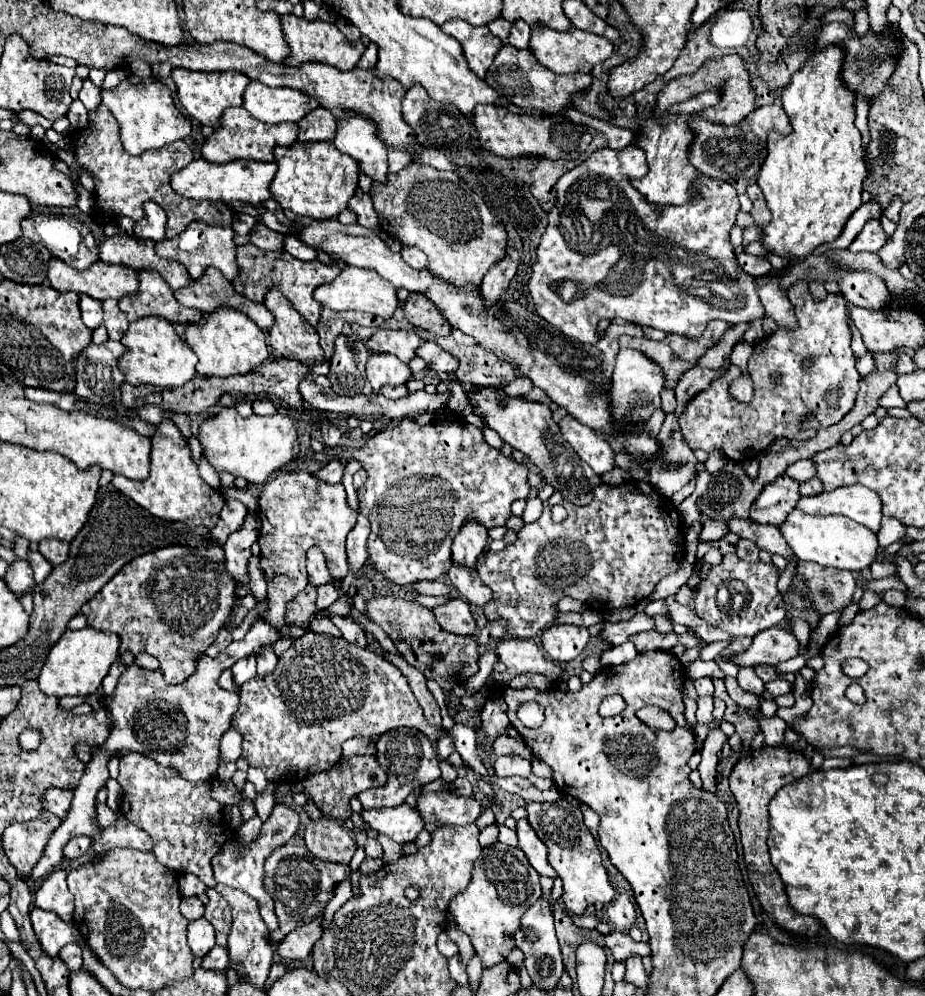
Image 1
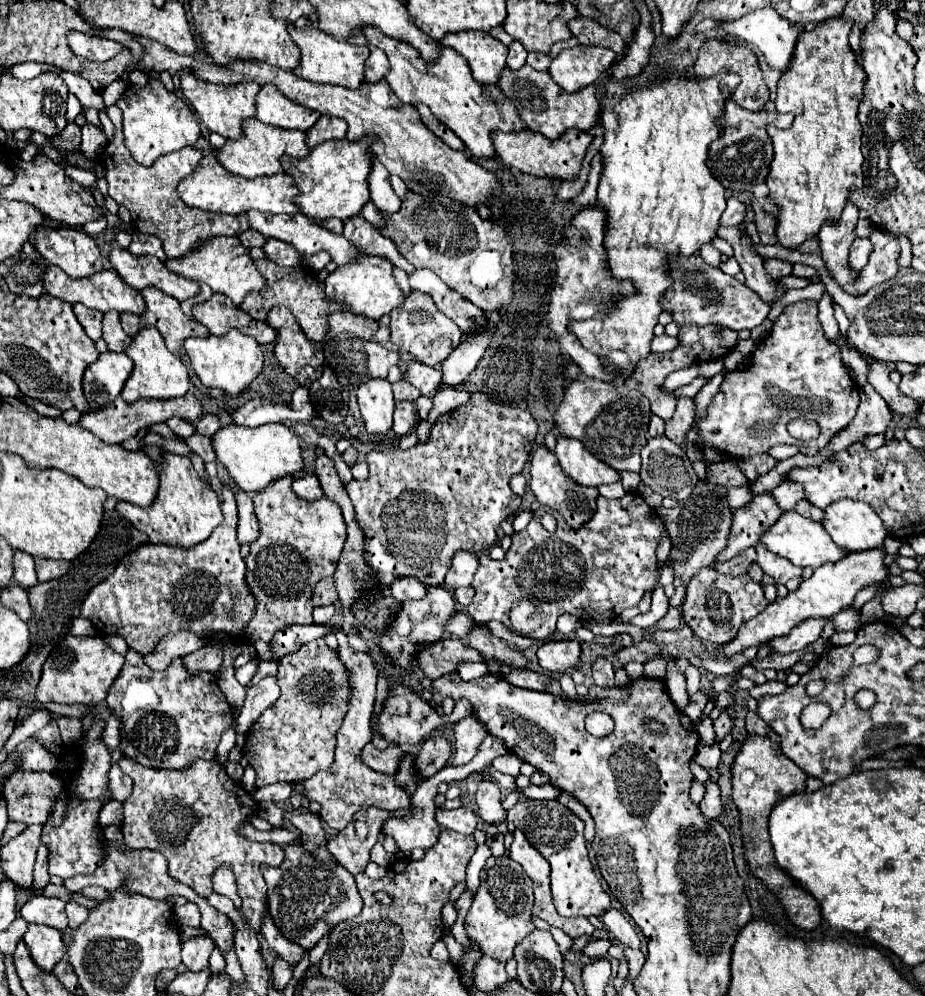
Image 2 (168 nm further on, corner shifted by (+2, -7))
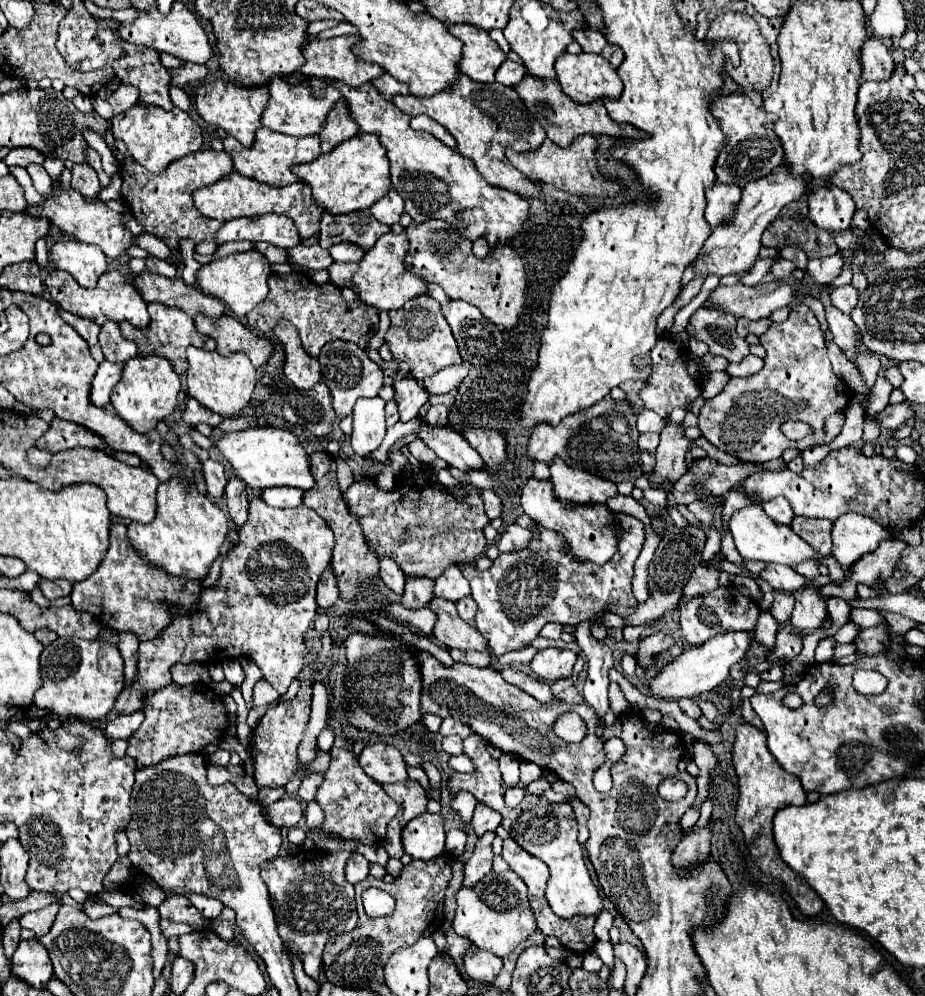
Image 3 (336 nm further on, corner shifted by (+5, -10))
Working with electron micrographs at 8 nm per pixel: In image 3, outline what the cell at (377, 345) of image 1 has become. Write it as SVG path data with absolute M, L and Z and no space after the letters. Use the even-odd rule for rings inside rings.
M332 341L328 343L320 357L318 357L320 365L322 365L322 383L328 385L330 393L332 393L332 403L334 403L334 411L338 417L348 417L352 415L352 407L356 403L356 399L360 397L376 397L378 391L382 389L382 369L368 359L366 351L352 345L352 343L344 343L344 341Z

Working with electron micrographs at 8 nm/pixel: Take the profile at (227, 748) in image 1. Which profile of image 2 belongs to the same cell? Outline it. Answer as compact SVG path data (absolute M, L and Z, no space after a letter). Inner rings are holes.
M265 676L259 684L247 688L245 704L235 720L235 732L247 734L251 722L259 714L263 714L263 710L267 710L271 704L275 704L277 698L279 698L279 686L277 686L277 680L273 676Z

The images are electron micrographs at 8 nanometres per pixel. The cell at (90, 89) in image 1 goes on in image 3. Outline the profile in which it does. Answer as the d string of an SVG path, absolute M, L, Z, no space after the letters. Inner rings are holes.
M80 163L72 167L72 189L80 191L86 197L86 201L98 199L98 191L100 191L98 175L88 163Z

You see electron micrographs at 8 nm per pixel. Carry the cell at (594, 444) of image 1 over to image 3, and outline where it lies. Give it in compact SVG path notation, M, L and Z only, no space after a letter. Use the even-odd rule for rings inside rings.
M560 459L550 467L550 483L554 497L564 505L606 503L618 495L614 483L596 479L596 475L588 475L586 471L572 471L572 467L564 467Z

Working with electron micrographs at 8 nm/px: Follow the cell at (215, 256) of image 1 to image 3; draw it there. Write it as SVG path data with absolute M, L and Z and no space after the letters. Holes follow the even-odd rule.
M258 251L250 253L236 253L218 261L212 261L208 265L202 265L198 271L198 285L206 295L212 295L226 303L226 307L236 313L236 317L244 317L250 313L258 303L262 303L268 295L268 275L270 275L270 263L266 257Z

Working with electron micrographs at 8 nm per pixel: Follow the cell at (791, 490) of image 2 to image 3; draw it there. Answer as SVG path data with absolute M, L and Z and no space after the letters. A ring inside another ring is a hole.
M772 499L772 501L764 503L762 509L776 523L782 523L782 525L790 525L792 523L794 513L792 513L792 507L788 507L788 501L786 499Z

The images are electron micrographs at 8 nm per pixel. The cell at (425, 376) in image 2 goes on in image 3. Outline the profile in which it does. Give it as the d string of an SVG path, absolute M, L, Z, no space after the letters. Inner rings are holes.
M412 377L406 379L396 379L394 381L394 399L398 403L398 413L400 413L400 421L410 421L414 419L422 405L428 401L428 393L424 391L424 387L420 387L420 383Z

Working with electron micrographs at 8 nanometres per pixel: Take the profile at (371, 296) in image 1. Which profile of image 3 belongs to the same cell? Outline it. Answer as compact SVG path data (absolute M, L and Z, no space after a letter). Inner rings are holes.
M386 233L382 235L376 245L358 261L358 263L334 263L328 273L330 273L330 279L336 287L344 289L344 287L350 287L364 303L376 307L376 309L384 309L384 311L390 311L390 309L400 309L406 301L414 299L414 297L420 297L420 295L426 295L428 293L428 285L424 279L418 279L418 275L410 273L404 265L404 255L408 253L408 235L406 233Z

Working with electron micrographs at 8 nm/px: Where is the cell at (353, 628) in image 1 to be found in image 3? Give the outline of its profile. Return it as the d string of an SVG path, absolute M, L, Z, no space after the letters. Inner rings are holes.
M336 735L330 757L330 767L324 773L324 783L316 795L316 803L326 815L322 831L342 835L344 839L356 839L364 845L382 843L386 837L386 825L398 811L396 803L392 803L392 799L384 795L384 789L362 771L352 753L352 741L348 737Z

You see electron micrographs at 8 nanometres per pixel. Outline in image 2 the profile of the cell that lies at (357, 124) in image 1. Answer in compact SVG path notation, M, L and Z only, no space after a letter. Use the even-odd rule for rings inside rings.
M373 156L371 160L371 174L369 174L369 192L371 192L371 200L377 206L377 210L381 212L397 212L401 206L399 196L393 192L391 182L389 182L389 172L387 168L377 160L377 156Z

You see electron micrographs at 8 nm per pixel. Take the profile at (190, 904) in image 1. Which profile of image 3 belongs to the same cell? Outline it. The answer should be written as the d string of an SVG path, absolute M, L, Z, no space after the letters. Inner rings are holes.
M176 895L176 897L168 897L164 899L160 905L158 905L158 913L162 919L170 919L170 921L176 921L176 923L188 923L192 925L194 929L200 929L200 927L208 927L208 919L204 919L196 907L192 907L192 903L188 903L186 897L182 895Z

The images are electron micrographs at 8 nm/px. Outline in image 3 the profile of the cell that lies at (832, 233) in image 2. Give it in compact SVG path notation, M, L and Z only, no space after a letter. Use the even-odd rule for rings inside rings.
M816 187L808 193L808 215L816 227L834 231L850 229L850 221L856 207L850 195L840 187Z

